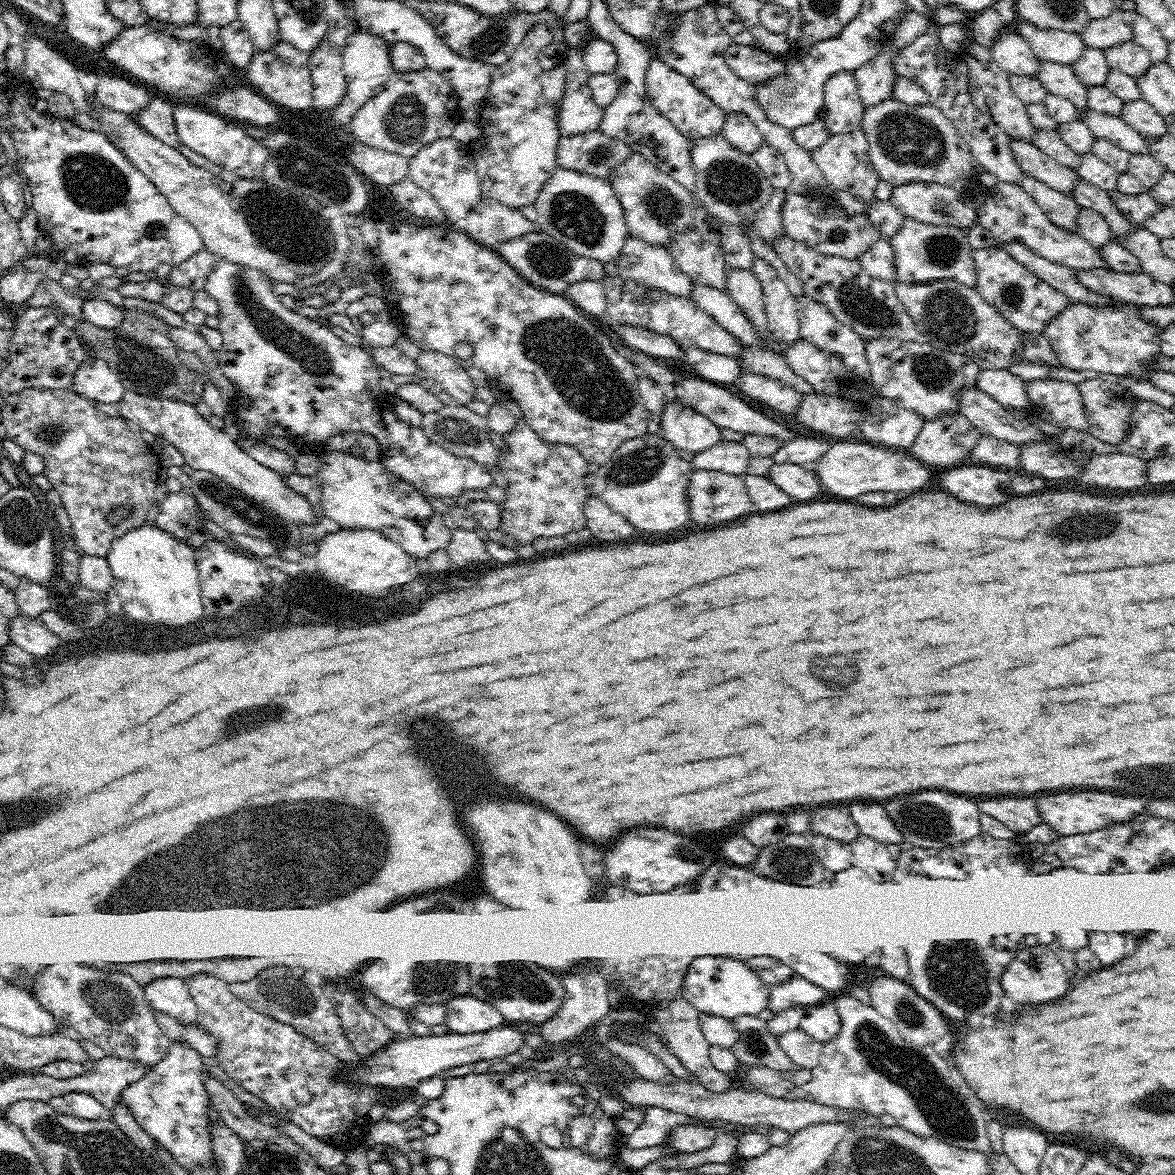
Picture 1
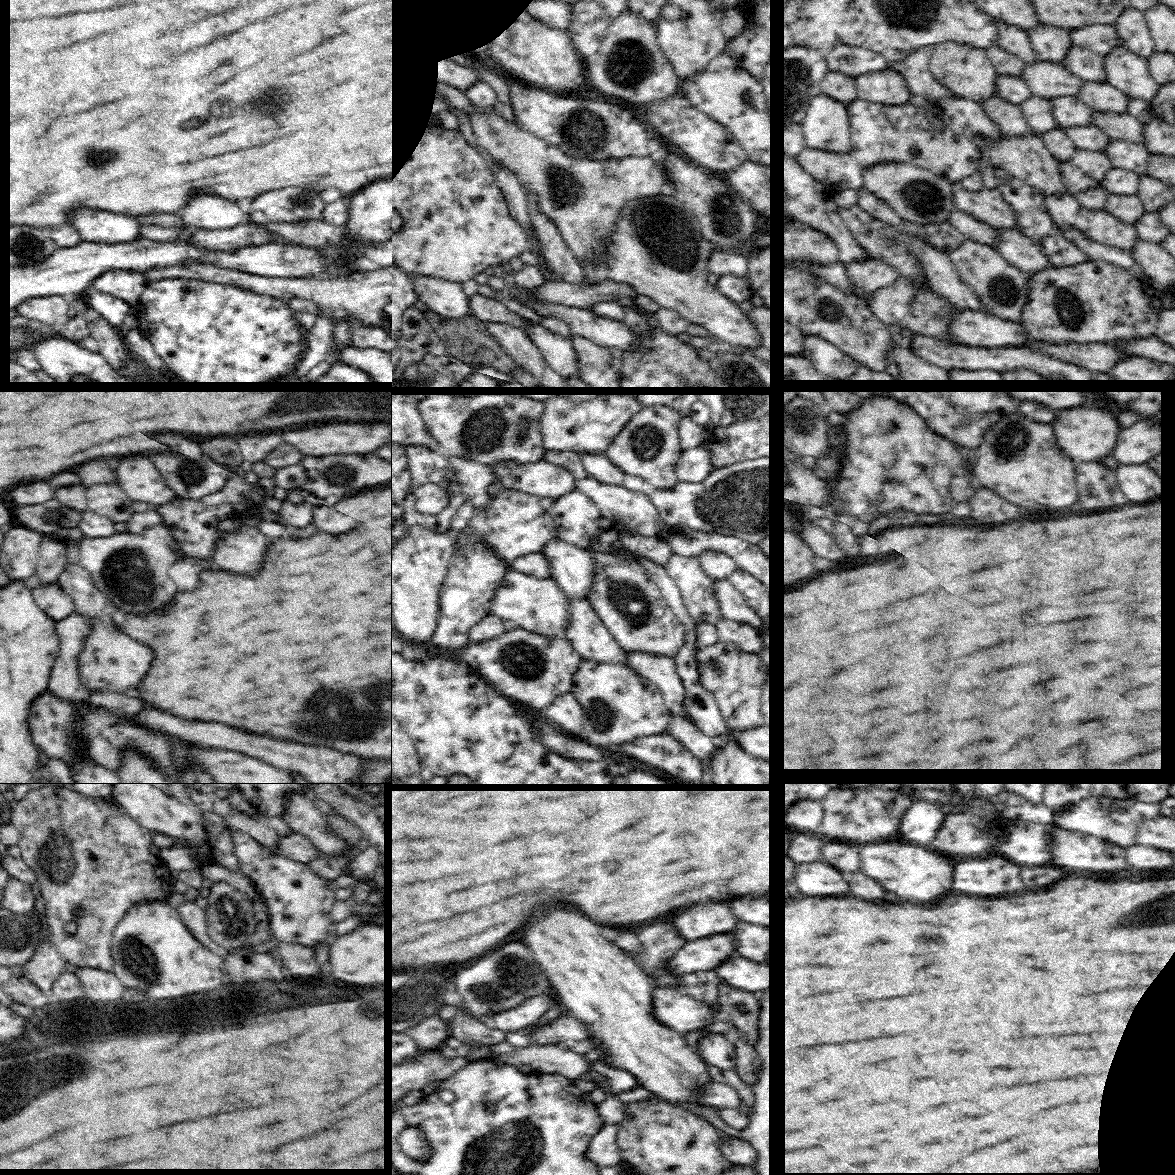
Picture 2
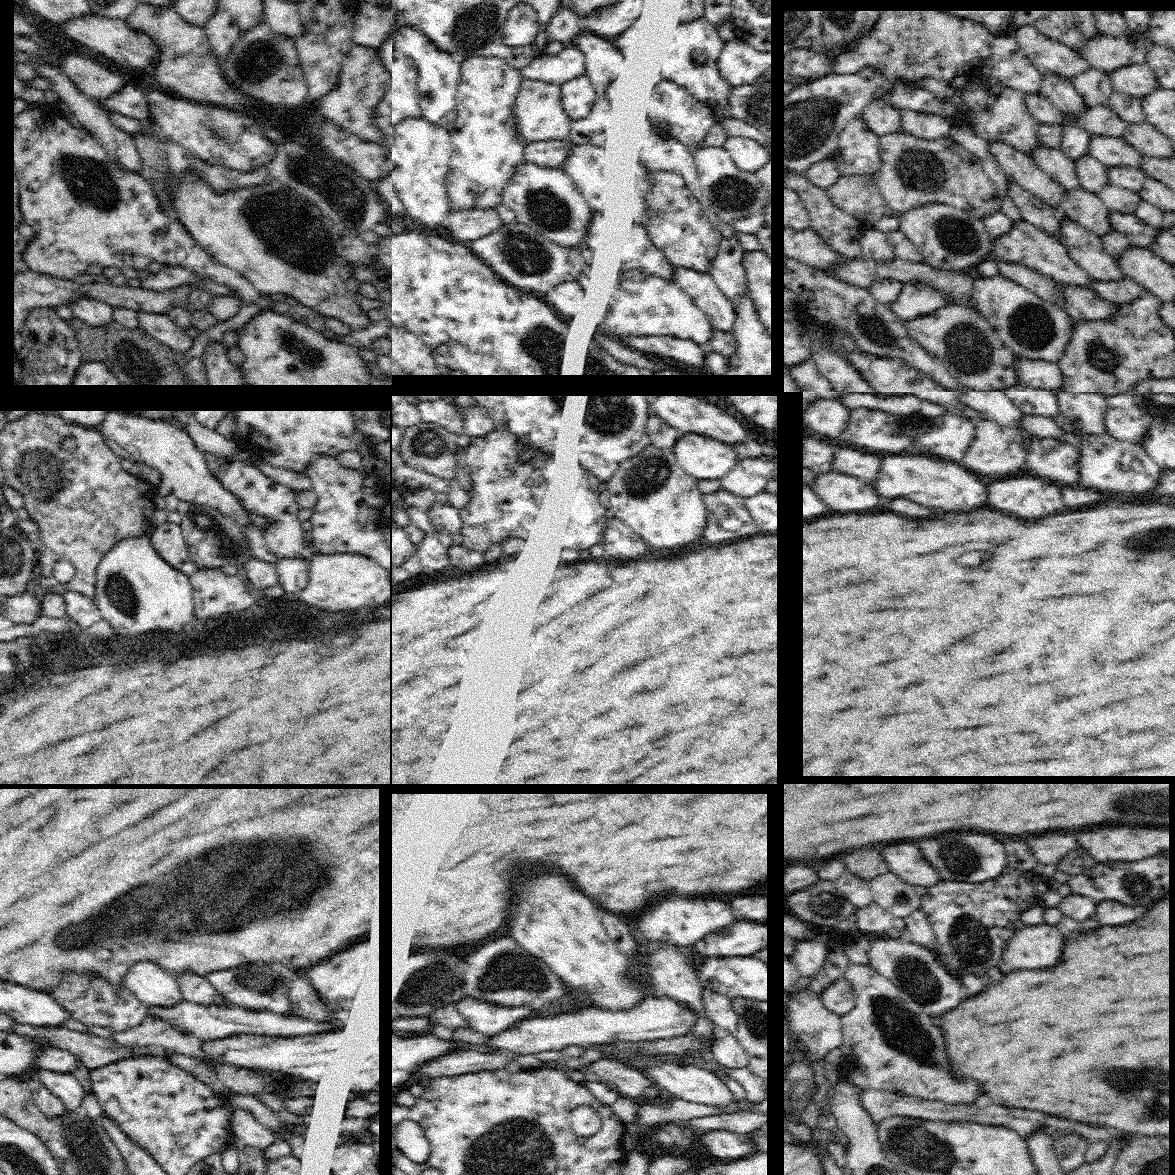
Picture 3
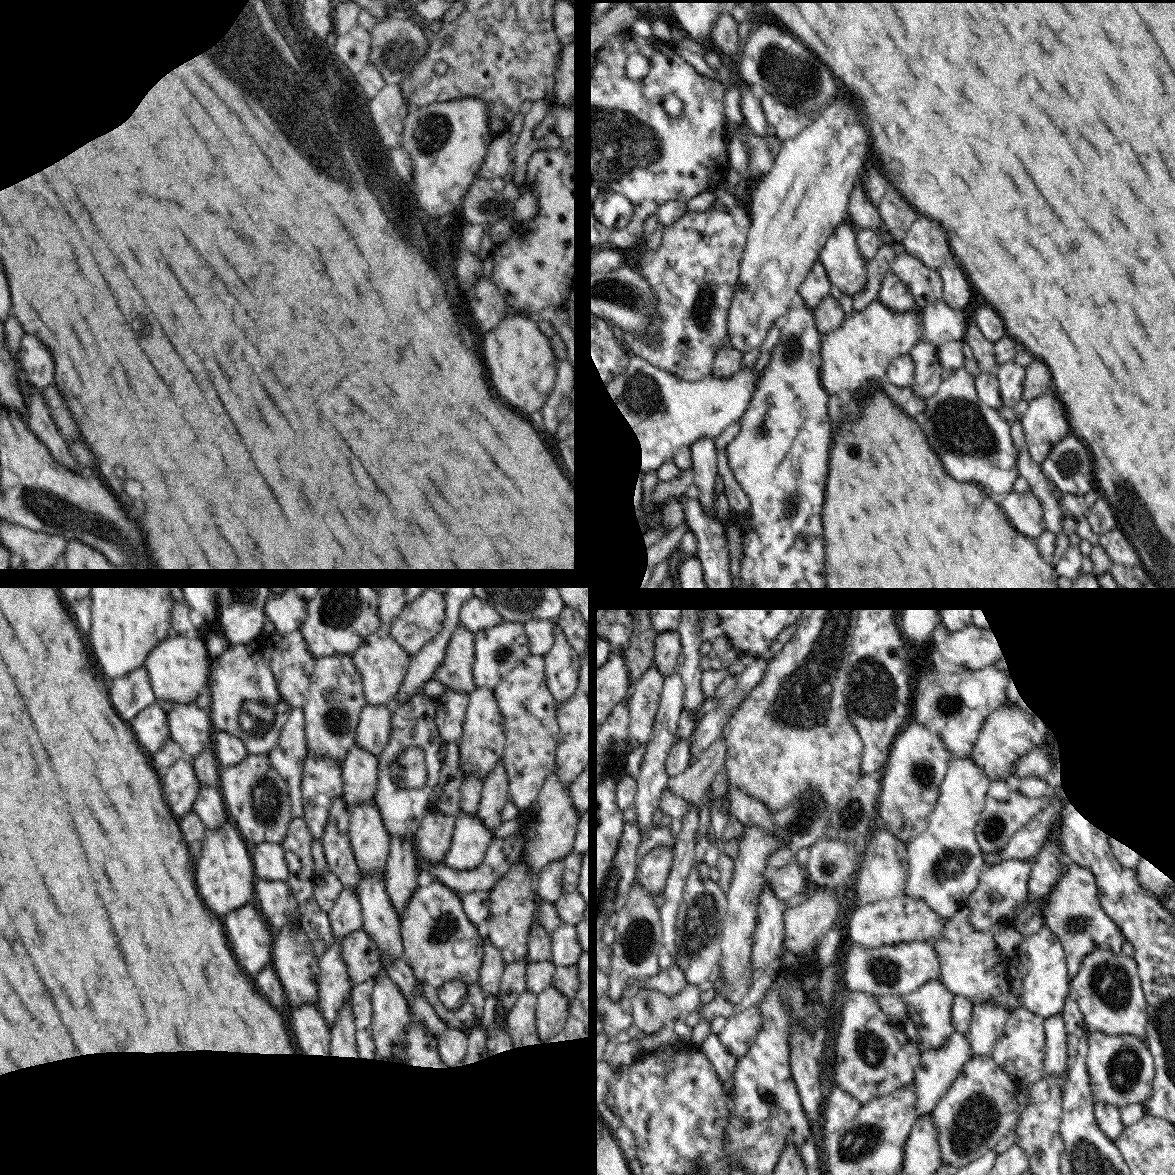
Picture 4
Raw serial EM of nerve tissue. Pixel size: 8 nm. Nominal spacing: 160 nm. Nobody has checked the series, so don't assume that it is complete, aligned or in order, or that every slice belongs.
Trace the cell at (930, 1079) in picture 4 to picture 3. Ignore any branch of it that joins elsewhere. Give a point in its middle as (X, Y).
(632, 249)

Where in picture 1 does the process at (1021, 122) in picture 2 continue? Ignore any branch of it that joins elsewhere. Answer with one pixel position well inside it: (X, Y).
(1049, 142)

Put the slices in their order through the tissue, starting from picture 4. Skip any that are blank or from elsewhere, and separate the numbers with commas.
4, 2, 3, 1

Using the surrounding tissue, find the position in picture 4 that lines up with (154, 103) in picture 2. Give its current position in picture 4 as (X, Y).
(122, 257)

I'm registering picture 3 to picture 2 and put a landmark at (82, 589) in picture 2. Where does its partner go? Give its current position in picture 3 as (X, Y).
(868, 980)

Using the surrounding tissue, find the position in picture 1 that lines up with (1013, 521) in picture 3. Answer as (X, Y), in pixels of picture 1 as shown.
(974, 505)

